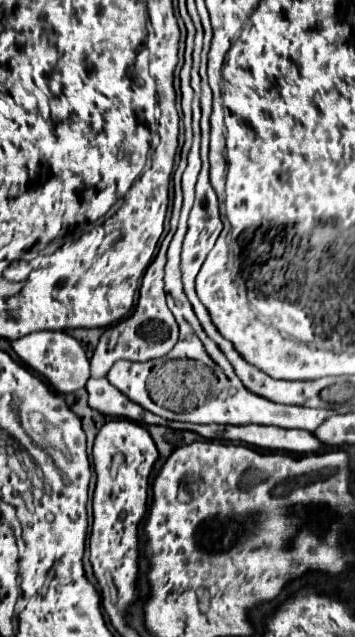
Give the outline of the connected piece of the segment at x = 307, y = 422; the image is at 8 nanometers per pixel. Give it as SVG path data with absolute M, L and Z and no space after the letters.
M166 266L166 276L168 276L168 278L176 278L176 280L168 280L168 286L176 286L176 288L168 288L168 290L170 290L170 292L178 292L178 296L176 296L174 300L176 300L176 306L178 306L178 310L180 310L180 316L192 326L194 334L200 338L200 342L202 342L204 348L206 348L206 354L214 360L214 364L224 370L226 378L230 380L230 388L228 388L226 392L216 390L216 388L208 388L208 378L170 378L170 360L172 360L172 358L168 358L170 354L166 354L166 356L162 356L162 358L158 358L158 360L148 360L148 362L128 362L128 360L120 360L120 362L116 362L116 364L110 368L110 372L106 374L106 378L108 378L108 382L112 382L120 392L124 392L132 402L140 404L142 408L146 408L146 410L150 410L152 414L158 414L158 416L162 416L162 418L166 418L166 420L194 422L194 424L272 424L272 426L280 426L280 428L302 428L302 430L308 430L308 432L314 432L314 430L330 416L331 412L334 414L333 411L322 410L322 408L316 408L318 412L310 412L310 410L314 410L314 408L276 404L276 402L264 400L264 398L260 398L260 396L248 392L248 390L240 384L240 380L234 376L232 366L230 366L228 360L222 356L222 352L216 348L216 344L204 334L204 330L202 330L198 318L194 316L192 306L188 304L188 298L184 296L182 288L178 288L178 284L180 284L180 280L178 280L178 278L180 278L180 270L168 270L168 266Z

